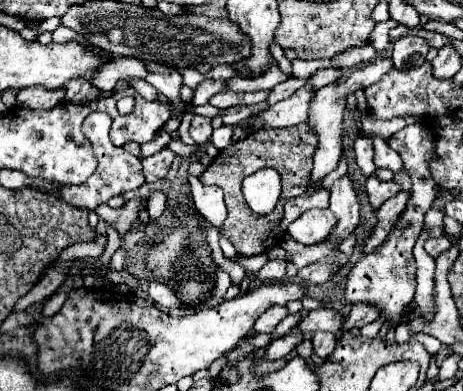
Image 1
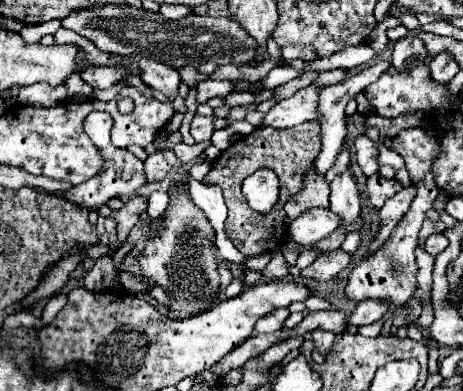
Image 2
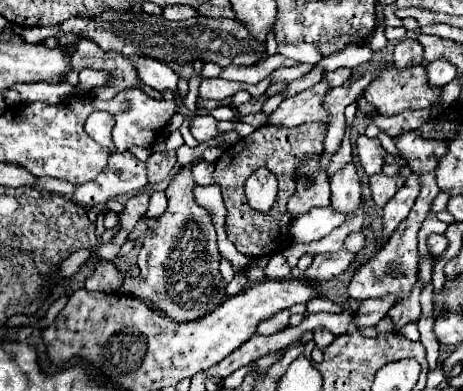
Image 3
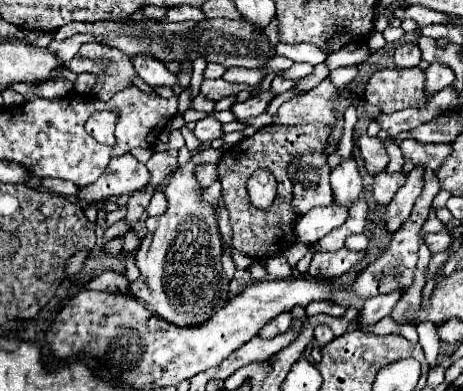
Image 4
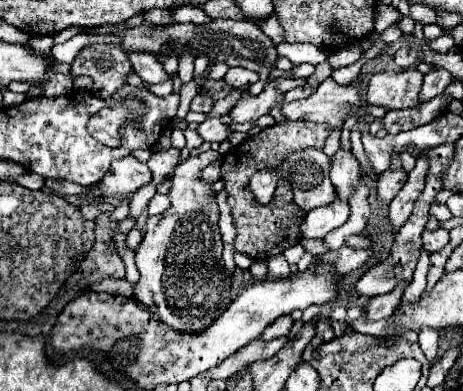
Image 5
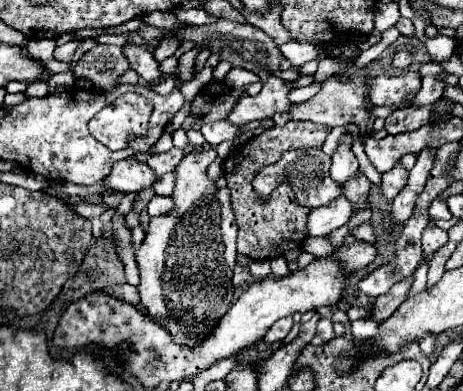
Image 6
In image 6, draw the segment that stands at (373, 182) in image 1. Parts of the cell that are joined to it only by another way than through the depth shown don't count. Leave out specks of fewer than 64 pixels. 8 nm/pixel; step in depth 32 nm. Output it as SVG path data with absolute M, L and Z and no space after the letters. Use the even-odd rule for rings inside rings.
M396 164L396 168L392 168L392 172L386 172L382 176L382 194L388 200L394 200L398 196L398 192L406 186L408 180L408 170L402 164Z

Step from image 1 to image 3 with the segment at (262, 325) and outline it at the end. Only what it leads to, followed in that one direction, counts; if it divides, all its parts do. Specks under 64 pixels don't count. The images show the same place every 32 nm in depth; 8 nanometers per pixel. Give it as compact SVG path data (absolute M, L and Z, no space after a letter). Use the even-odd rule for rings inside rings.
M290 310L278 312L276 316L264 320L264 324L260 324L258 334L270 336L270 334L276 334L276 332L280 332L280 330L286 330L286 328L288 328L288 320L290 320Z

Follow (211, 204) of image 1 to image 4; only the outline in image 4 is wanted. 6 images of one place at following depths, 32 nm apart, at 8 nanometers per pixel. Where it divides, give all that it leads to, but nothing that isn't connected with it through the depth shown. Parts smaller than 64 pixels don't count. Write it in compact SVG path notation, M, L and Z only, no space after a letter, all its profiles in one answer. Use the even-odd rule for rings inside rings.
M214 182L212 186L208 186L206 190L204 190L204 200L206 202L210 202L212 206L216 206L216 210L220 212L220 208L218 208L218 198L220 198L220 194L222 194L222 184L220 182Z

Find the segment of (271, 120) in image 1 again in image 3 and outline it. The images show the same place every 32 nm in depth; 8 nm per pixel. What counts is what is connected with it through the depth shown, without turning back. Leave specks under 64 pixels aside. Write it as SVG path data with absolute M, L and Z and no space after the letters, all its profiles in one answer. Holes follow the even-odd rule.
M320 82L316 86L312 86L310 90L304 90L292 98L286 98L276 112L270 114L270 124L274 126L300 126L300 124L306 124L306 122L324 122L324 120L330 120L328 118L328 110L324 108L324 96L332 90L332 86L328 82Z

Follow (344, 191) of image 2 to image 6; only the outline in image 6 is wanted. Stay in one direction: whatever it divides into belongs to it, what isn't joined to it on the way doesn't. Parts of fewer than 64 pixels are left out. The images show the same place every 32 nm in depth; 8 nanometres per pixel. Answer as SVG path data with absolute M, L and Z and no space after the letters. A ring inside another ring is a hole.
M344 134L344 136L338 140L338 148L336 148L334 156L332 156L330 176L332 176L340 186L344 186L346 180L348 180L352 174L356 174L356 170L358 170L358 160L356 160L356 156L354 156L354 152L352 152L352 144L354 144L352 136L350 136L350 134Z

